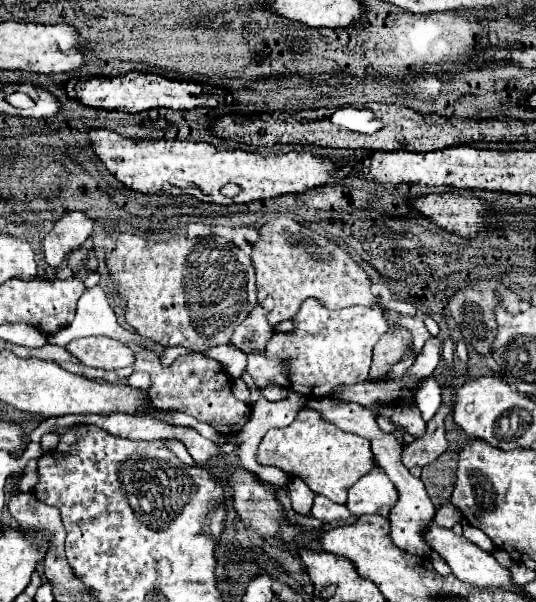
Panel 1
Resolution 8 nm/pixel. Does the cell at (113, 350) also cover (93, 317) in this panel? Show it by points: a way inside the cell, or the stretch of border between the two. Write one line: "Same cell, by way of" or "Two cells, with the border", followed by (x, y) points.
Two cells, with the border (66, 347), (70, 342), (72, 342), (72, 340), (97, 335), (115, 338), (116, 340), (122, 342), (122, 344), (129, 345), (132, 347)

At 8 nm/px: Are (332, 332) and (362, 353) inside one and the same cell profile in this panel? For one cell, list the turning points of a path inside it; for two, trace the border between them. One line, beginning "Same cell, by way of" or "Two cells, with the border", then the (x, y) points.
Same cell, by way of (353, 346)

